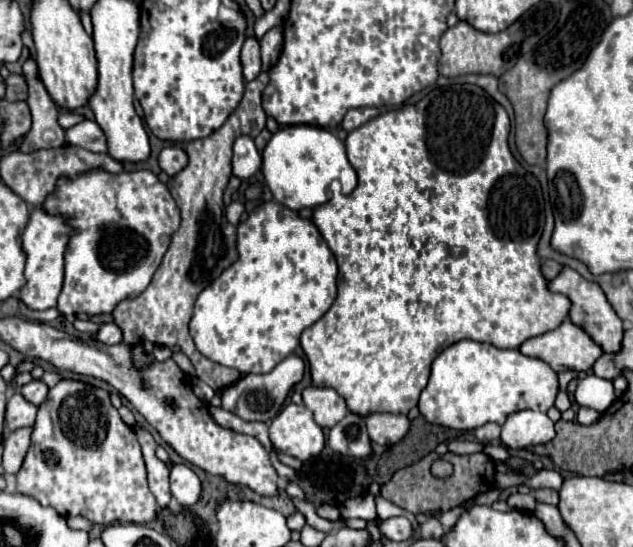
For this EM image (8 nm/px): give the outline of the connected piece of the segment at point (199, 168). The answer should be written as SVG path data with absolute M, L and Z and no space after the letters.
M261 72L255 80L251 80L245 86L245 96L241 104L235 110L235 116L225 122L223 128L213 132L207 138L193 140L185 144L185 152L189 154L189 164L185 170L181 170L177 176L169 180L169 192L175 198L179 210L181 210L181 226L173 234L169 250L157 268L151 284L143 294L131 300L123 300L117 304L113 310L115 324L123 330L125 344L135 346L139 342L153 342L157 346L167 346L173 348L175 344L185 352L195 368L195 376L209 384L215 392L221 392L223 388L231 386L233 382L239 380L241 372L221 366L209 358L205 358L193 344L189 333L189 318L193 314L193 304L199 292L215 280L227 266L231 266L237 260L237 250L235 250L235 226L225 222L223 216L223 192L229 184L231 178L231 158L229 158L229 140L247 134L255 138L263 128L265 128L265 112L261 108L261 92L265 90L269 82L267 72Z

